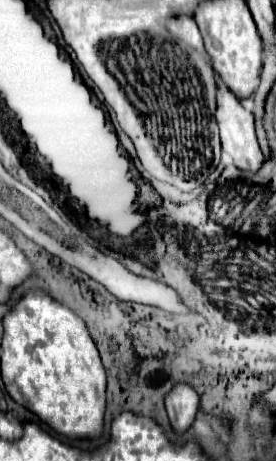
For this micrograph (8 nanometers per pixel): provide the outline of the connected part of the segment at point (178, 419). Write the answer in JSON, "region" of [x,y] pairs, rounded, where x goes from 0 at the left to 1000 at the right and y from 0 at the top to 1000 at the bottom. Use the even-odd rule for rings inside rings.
{"region":[[[656,831],[598,861],[598,883],[627,935],[670,939],[699,922],[707,900],[721,892],[721,861],[699,839]]]}

